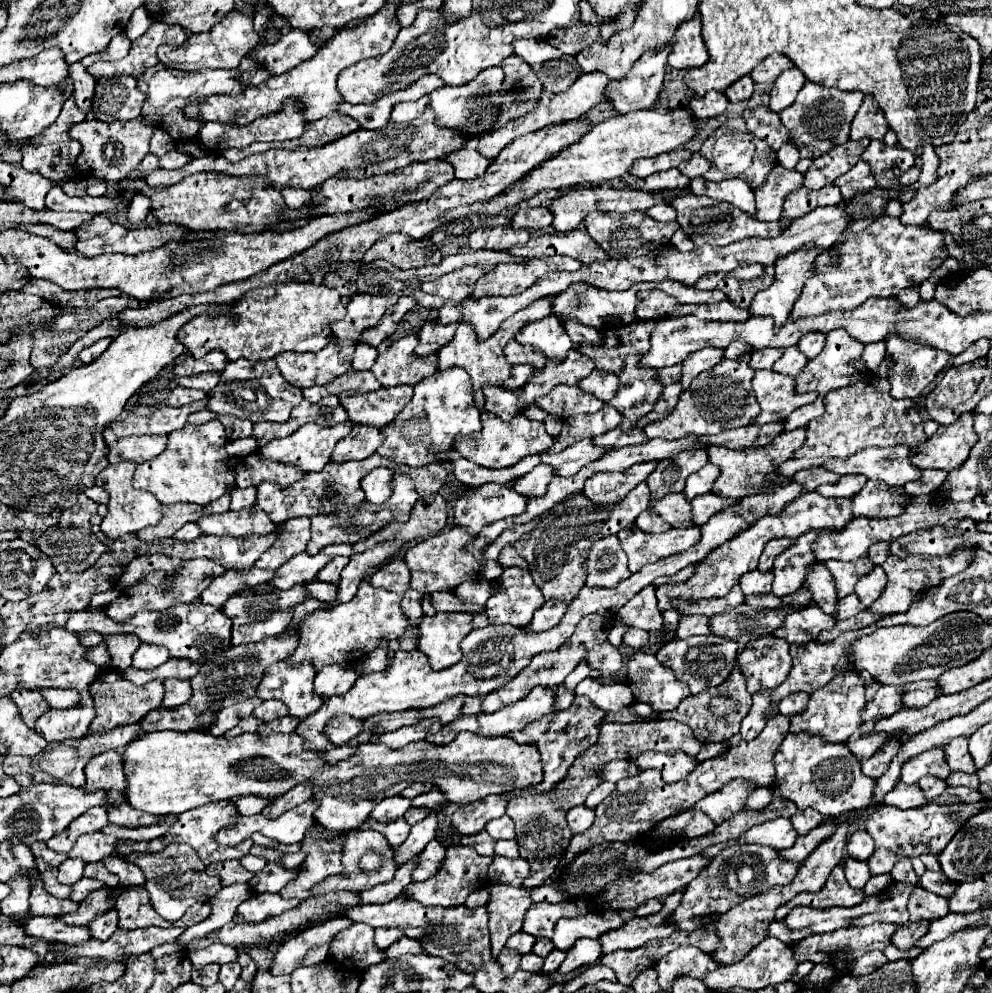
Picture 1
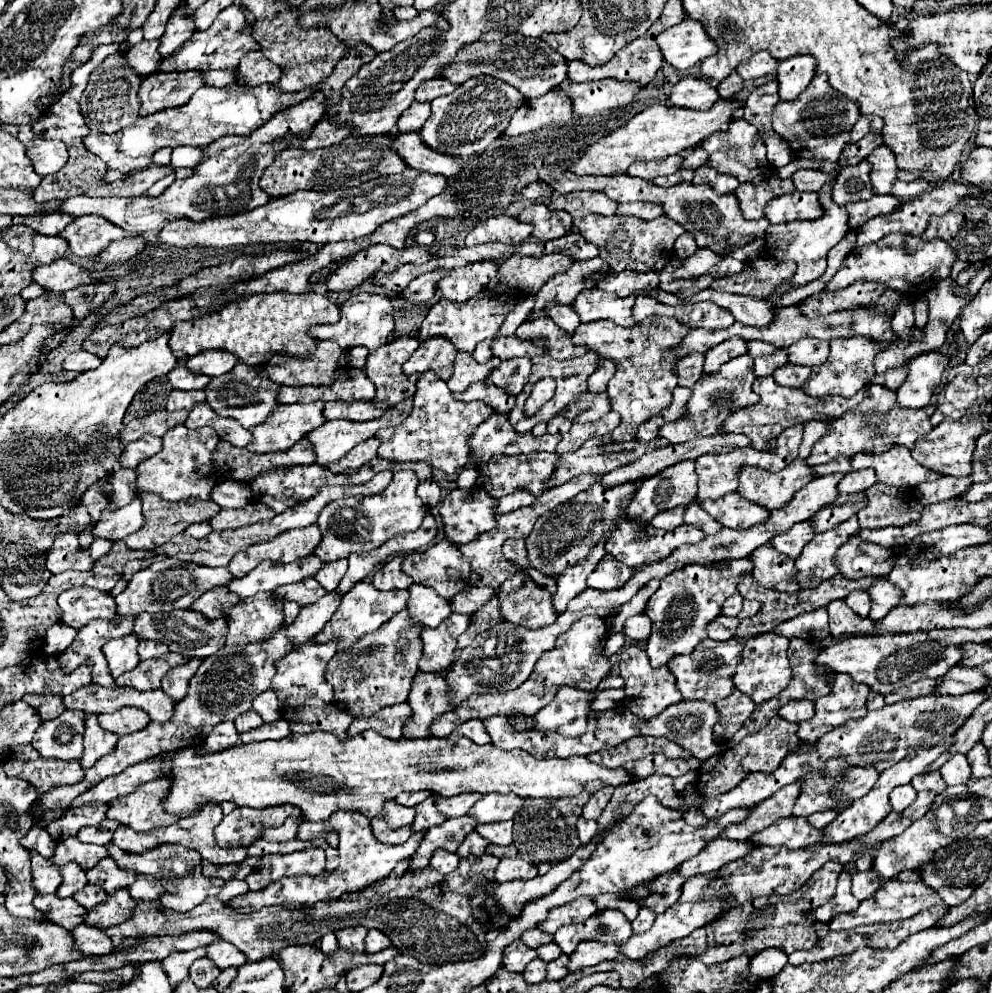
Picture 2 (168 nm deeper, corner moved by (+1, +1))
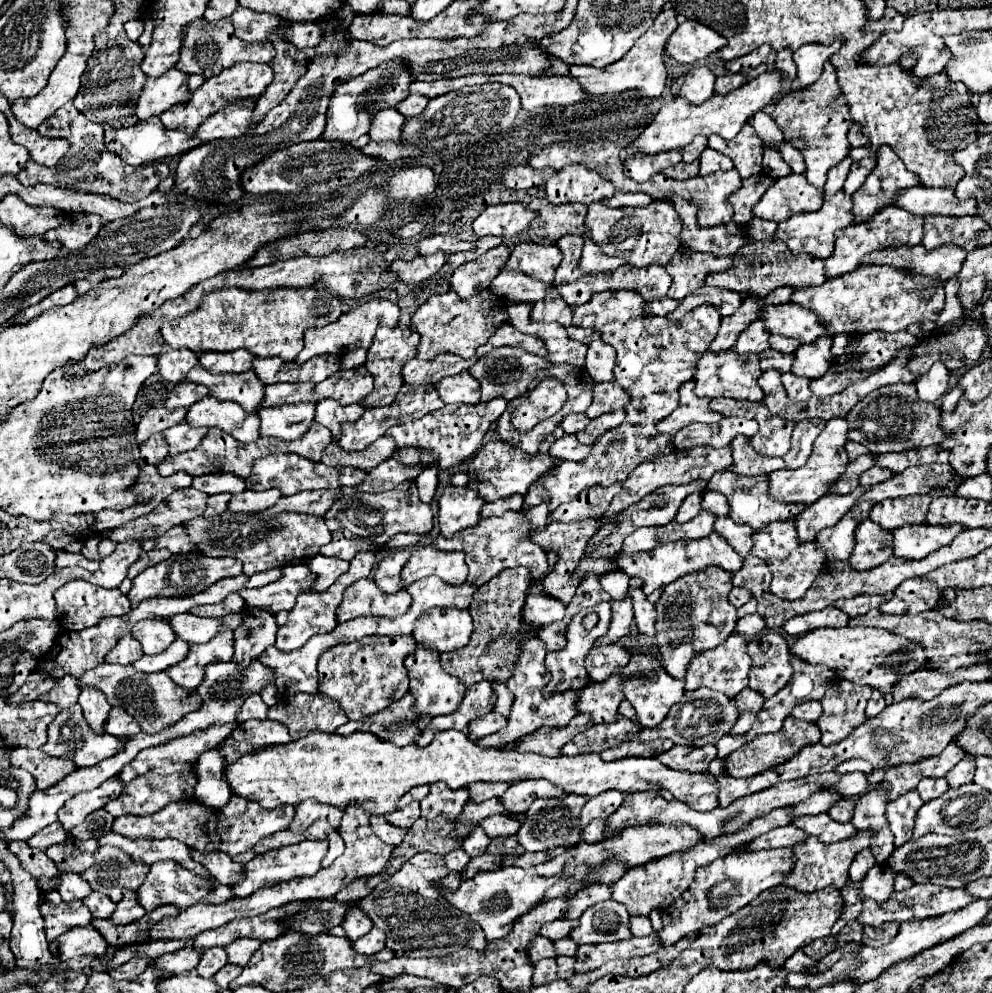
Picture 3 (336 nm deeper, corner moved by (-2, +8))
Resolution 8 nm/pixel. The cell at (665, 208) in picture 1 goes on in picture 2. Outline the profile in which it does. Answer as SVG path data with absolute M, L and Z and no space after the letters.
M628 203L628 205L620 205L616 209L618 215L634 215L634 217L640 217L640 219L656 219L662 215L662 207L656 205L656 203Z

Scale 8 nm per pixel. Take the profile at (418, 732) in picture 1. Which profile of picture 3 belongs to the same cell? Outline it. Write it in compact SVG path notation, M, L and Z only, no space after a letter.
M417 644L415 654L411 654L405 660L405 668L409 674L409 694L415 698L415 704L411 706L411 712L415 712L417 716L439 716L439 714L449 714L455 712L455 708L459 708L463 694L465 694L465 684L459 682L459 678L447 674L441 664L439 664L439 656L435 656L435 652L427 652L421 644Z

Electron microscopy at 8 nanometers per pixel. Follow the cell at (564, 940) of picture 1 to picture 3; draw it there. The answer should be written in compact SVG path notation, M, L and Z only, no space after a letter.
M615 900L599 902L597 906L583 912L579 926L571 930L569 938L577 944L599 944L599 942L619 942L631 938L629 912L623 904Z

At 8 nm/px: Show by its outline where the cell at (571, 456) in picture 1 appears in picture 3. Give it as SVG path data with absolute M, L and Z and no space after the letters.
M493 440L481 446L479 452L475 452L475 456L469 460L469 468L467 468L467 476L469 476L469 488L475 490L485 502L493 502L511 494L527 494L527 488L541 478L543 474L547 474L551 468L555 466L555 458L551 458L549 454L537 454L531 456L527 452L523 452L521 448L501 442L501 440Z

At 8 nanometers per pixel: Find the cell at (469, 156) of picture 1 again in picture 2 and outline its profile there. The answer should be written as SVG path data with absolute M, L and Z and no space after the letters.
M396 133L396 139L392 141L392 151L400 151L404 163L418 171L438 173L444 177L456 177L460 173L460 165L452 157L424 147L418 133Z

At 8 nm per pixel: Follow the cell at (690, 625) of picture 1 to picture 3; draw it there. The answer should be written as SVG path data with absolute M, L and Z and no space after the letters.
M751 614L751 616L743 616L737 620L735 624L735 632L741 636L755 636L757 632L761 632L765 628L765 622L759 614Z

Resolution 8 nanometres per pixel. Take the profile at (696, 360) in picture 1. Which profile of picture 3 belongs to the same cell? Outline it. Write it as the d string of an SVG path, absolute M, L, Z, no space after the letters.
M755 320L739 334L731 350L735 354L761 354L767 348L769 348L769 332L763 328L763 324L759 324L759 320Z

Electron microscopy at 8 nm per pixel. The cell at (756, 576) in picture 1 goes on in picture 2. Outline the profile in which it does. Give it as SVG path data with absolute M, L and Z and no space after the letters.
M770 543L752 551L750 559L754 563L754 579L762 587L790 595L800 591L794 561L786 559L786 555L780 555Z

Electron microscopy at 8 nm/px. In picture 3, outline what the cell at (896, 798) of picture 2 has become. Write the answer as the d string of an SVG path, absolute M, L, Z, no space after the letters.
M909 790L897 800L891 800L887 804L887 820L891 826L891 832L895 836L895 846L903 846L911 838L911 828L913 828L913 818L915 812L923 806L923 800L917 790Z

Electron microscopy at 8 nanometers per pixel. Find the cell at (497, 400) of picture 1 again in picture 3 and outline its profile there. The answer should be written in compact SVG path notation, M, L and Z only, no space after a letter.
M461 372L459 376L447 376L439 384L435 384L435 388L439 392L439 398L445 404L451 404L451 402L479 404L481 402L479 382L469 372Z

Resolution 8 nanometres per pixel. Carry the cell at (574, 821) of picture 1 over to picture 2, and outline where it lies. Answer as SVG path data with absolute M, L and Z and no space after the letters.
M584 817L578 819L578 839L580 839L580 845L588 845L592 841L592 837L596 835L598 831L598 823L596 821L588 821Z

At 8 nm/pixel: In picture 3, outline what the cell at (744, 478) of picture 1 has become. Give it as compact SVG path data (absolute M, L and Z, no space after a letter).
M833 418L825 424L823 432L813 444L813 454L809 460L795 470L775 470L769 474L769 492L773 500L783 500L783 502L793 502L793 504L813 504L819 500L819 496L827 494L827 486L835 482L847 468L847 452L845 452L845 442L847 442L847 420L845 418Z

